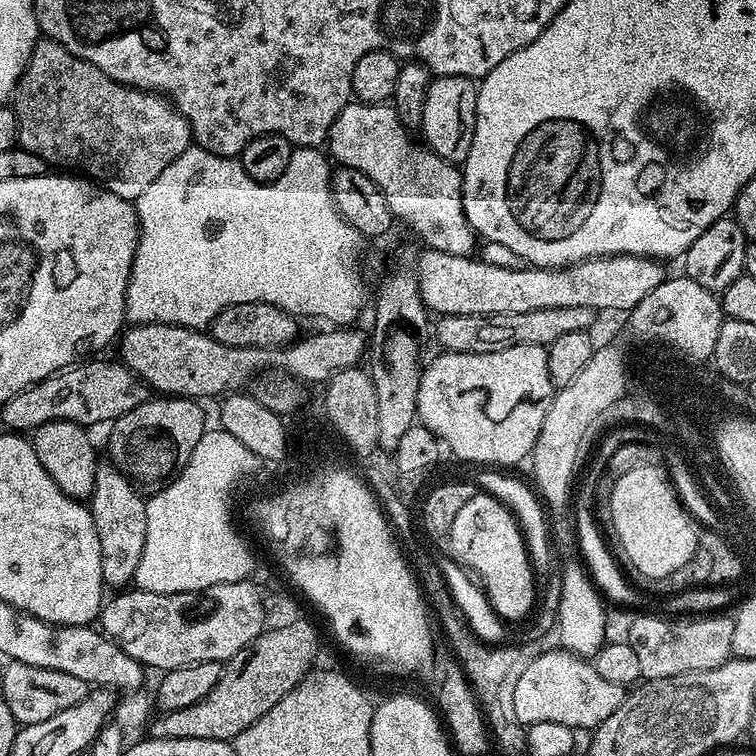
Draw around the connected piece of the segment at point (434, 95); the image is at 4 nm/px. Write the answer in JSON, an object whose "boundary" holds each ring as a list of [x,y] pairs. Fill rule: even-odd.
{"boundary":[[[436,76],[428,85],[419,127],[419,131],[424,132],[423,143],[431,148],[434,154],[438,154],[438,158],[449,160],[457,166],[463,165],[470,154],[470,142],[474,142],[477,91],[477,81],[465,76]]]}

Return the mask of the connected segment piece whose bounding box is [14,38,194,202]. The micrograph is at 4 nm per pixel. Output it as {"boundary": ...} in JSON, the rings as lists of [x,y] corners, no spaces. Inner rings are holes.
{"boundary":[[[41,38],[36,41],[34,50],[30,54],[30,62],[26,66],[22,78],[16,84],[15,100],[16,138],[19,147],[30,150],[30,154],[38,154],[38,158],[42,158],[45,165],[52,166],[52,164],[57,164],[60,167],[57,169],[75,170],[77,173],[83,174],[87,179],[110,189],[114,194],[133,202],[139,198],[142,190],[146,190],[154,183],[158,178],[158,174],[162,174],[162,170],[166,170],[166,166],[170,166],[170,162],[174,162],[174,158],[178,158],[187,148],[193,147],[194,144],[187,118],[172,105],[171,100],[155,92],[145,92],[142,88],[133,88],[130,84],[120,84],[114,78],[102,74],[102,70],[98,70],[98,66],[94,66],[74,54],[70,54],[70,50],[63,48],[57,40]]]}

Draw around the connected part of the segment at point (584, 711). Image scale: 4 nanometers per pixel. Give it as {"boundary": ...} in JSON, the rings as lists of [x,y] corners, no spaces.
{"boundary":[[[555,650],[542,653],[523,671],[522,678],[515,687],[514,714],[523,726],[534,722],[562,722],[562,726],[570,726],[574,730],[581,730],[580,728],[594,730],[602,722],[606,722],[606,718],[610,718],[610,714],[618,710],[618,706],[622,706],[625,695],[625,688],[615,685],[614,682],[606,682],[606,678],[598,674],[595,663],[567,650]]]}

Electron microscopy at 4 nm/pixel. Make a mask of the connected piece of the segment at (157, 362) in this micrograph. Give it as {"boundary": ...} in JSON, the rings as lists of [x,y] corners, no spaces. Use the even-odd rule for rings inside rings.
{"boundary":[[[138,324],[129,327],[119,337],[119,363],[143,380],[149,389],[165,397],[200,396],[223,397],[233,390],[240,390],[253,376],[259,377],[269,370],[287,372],[301,382],[323,385],[344,368],[355,368],[365,359],[370,340],[356,326],[332,326],[329,332],[316,332],[313,336],[297,339],[282,348],[247,348],[226,346],[204,330],[183,328],[177,324]]]}

